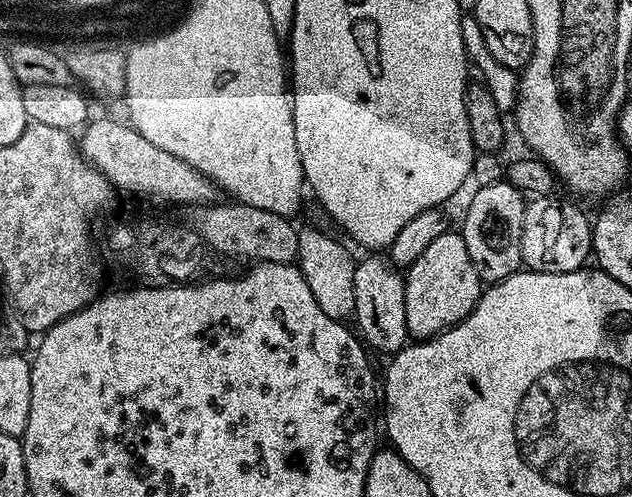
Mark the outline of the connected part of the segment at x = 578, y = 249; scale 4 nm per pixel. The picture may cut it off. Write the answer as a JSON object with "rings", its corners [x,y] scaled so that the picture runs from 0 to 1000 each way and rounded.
{"rings":[[[845,396],[829,427],[826,525],[840,545],[854,549],[905,549],[929,535],[940,495],[935,435],[927,435],[908,408],[878,396]]]}

